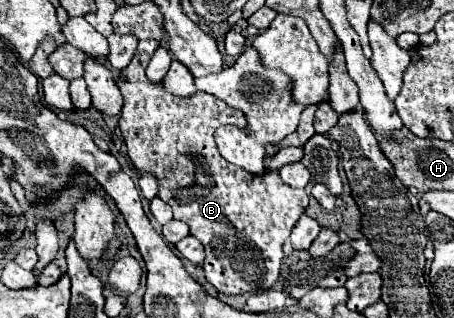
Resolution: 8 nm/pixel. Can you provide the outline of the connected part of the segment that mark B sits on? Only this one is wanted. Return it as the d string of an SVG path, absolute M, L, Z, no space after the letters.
M141 41L139 47L137 47L137 51L135 51L133 61L131 61L125 69L121 69L121 71L119 71L119 77L117 77L117 87L121 89L121 95L123 95L123 109L121 109L121 117L119 117L119 129L121 129L121 135L125 137L129 159L131 159L131 163L137 167L139 175L151 173L151 175L157 177L157 181L159 181L159 193L157 193L157 197L163 199L167 205L171 205L173 217L179 219L179 221L183 221L183 223L187 223L189 229L191 229L191 235L197 237L197 239L203 243L203 247L205 247L203 271L205 271L207 281L209 281L215 289L219 289L219 291L225 293L225 295L249 295L249 293L257 293L257 291L269 291L269 289L277 283L277 279L279 279L279 265L281 265L281 261L283 261L283 243L285 243L287 237L291 235L291 229L295 227L297 219L305 213L305 207L307 207L307 203L309 203L309 197L307 197L307 193L305 193L303 189L287 187L287 185L279 179L277 171L267 171L265 175L253 175L253 173L249 173L249 171L245 171L245 169L241 169L241 167L235 167L235 165L227 163L227 161L221 157L221 153L217 151L213 133L215 133L217 127L227 125L227 123L237 125L237 127L245 127L245 117L243 117L243 113L237 111L237 109L233 109L233 107L229 107L229 105L223 103L221 99L217 99L217 97L213 97L213 95L209 95L209 93L203 93L203 91L197 91L195 95L181 99L181 97L175 97L175 95L167 93L161 85L153 85L153 83L145 77L145 67L147 67L149 57L153 55L153 51L155 51L157 47L159 47L159 41Z

